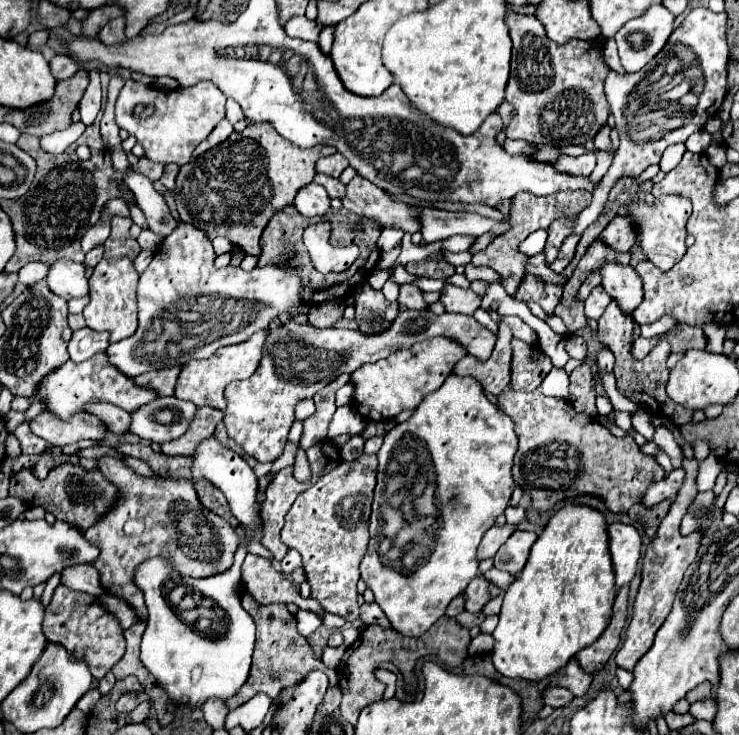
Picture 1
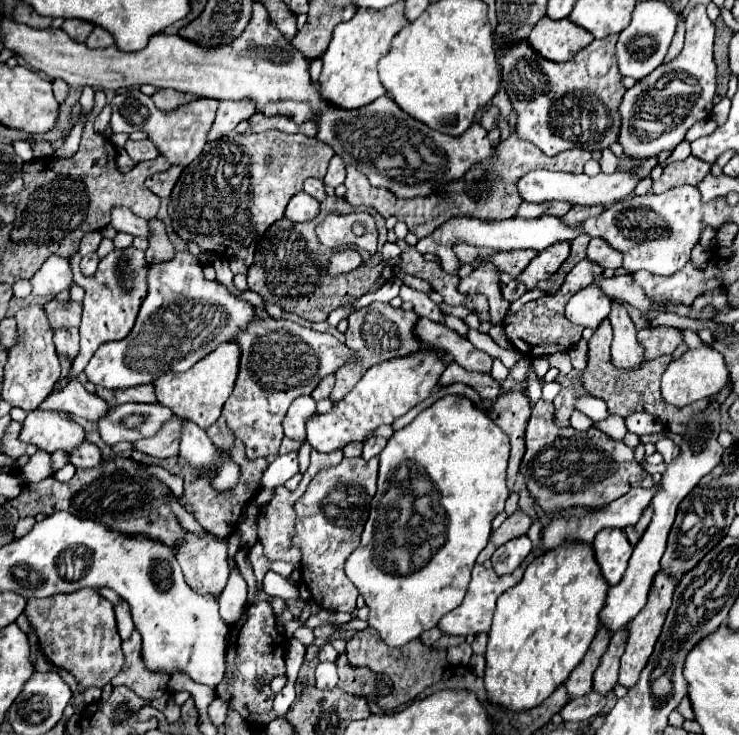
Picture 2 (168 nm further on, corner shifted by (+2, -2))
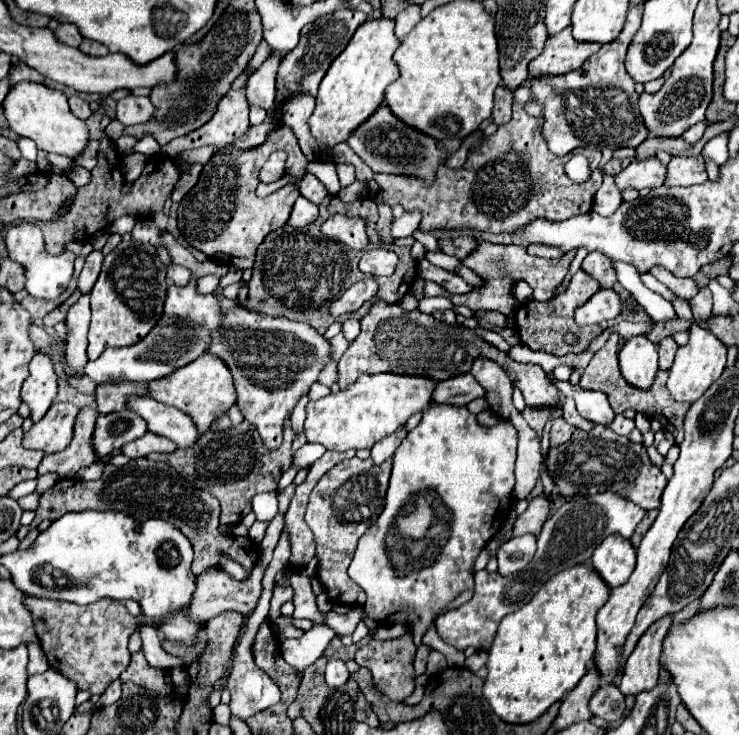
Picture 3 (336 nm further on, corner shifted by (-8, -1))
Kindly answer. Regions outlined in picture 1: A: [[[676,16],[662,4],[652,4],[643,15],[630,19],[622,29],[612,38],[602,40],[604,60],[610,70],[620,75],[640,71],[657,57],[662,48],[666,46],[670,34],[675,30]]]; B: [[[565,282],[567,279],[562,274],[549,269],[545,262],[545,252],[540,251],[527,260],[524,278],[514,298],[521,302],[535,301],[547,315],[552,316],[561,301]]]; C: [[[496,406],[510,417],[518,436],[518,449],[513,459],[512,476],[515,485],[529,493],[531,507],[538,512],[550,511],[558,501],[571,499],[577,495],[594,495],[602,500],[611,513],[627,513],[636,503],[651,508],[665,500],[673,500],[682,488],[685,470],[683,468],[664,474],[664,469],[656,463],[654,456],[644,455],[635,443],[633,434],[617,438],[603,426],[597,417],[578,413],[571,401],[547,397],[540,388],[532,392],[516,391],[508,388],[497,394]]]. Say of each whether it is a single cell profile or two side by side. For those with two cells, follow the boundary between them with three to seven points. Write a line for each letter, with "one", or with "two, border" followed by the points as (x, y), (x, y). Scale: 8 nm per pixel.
A: two, border (613, 37), (620, 65), (627, 72)
B: two, border (525, 273), (528, 271), (546, 283), (562, 285)
C: two, border (664, 474), (660, 480), (653, 481), (645, 489), (640, 501)

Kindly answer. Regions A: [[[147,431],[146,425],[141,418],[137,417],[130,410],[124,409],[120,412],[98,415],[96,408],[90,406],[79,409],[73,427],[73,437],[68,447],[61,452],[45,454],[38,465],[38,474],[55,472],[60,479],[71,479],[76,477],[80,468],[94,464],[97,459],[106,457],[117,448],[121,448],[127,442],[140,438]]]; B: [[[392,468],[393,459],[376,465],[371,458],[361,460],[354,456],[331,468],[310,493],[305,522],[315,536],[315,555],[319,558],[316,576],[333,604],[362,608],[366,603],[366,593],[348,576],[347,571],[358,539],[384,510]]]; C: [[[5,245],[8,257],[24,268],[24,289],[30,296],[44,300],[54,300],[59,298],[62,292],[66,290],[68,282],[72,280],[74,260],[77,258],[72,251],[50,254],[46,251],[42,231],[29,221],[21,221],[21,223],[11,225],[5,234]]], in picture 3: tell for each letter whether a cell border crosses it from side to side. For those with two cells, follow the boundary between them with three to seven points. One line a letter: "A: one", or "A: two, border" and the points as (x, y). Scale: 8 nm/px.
A: two, border (99, 415), (92, 426), (91, 436), (91, 446), (97, 458)
B: one
C: one

